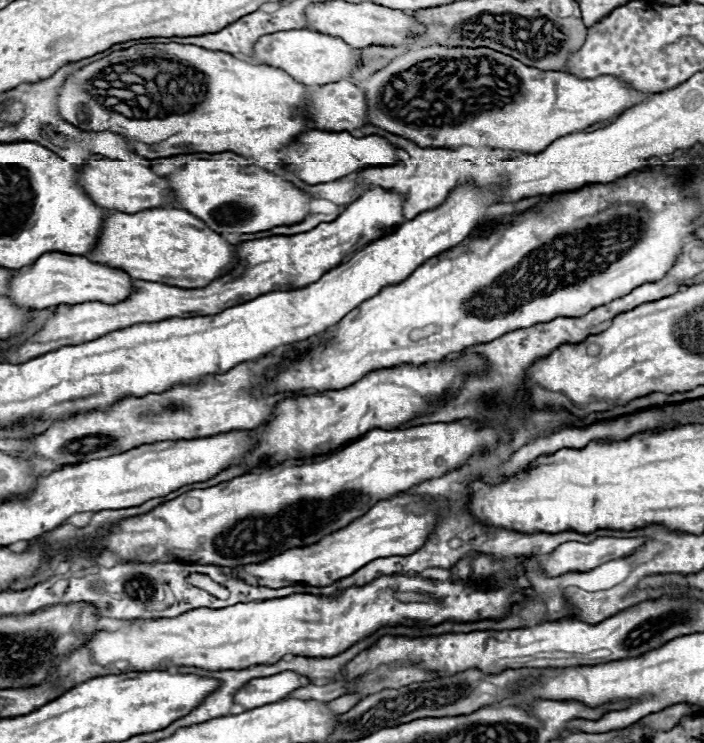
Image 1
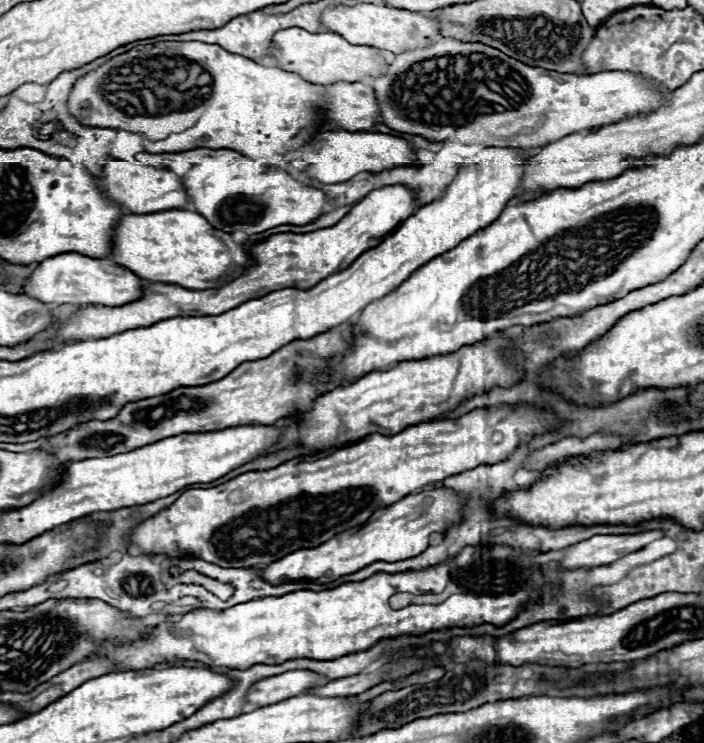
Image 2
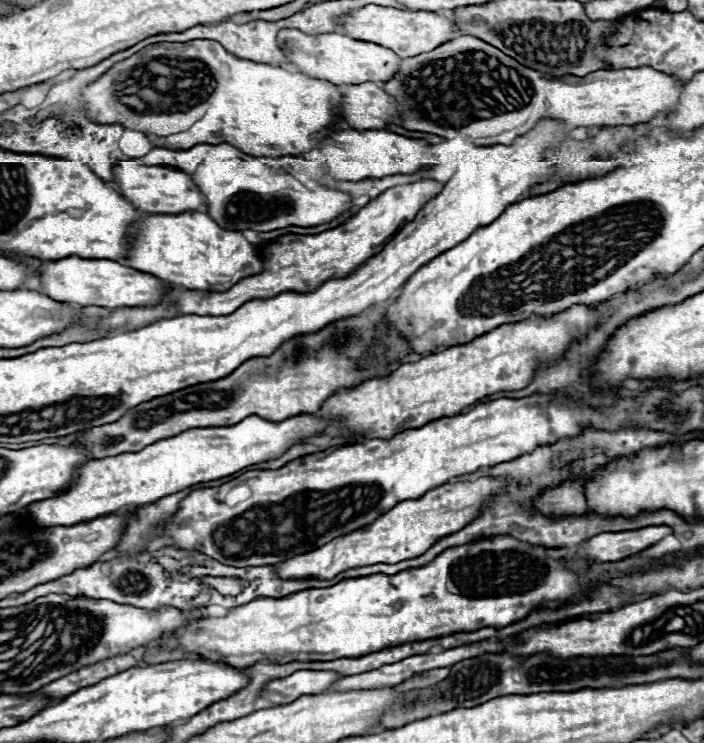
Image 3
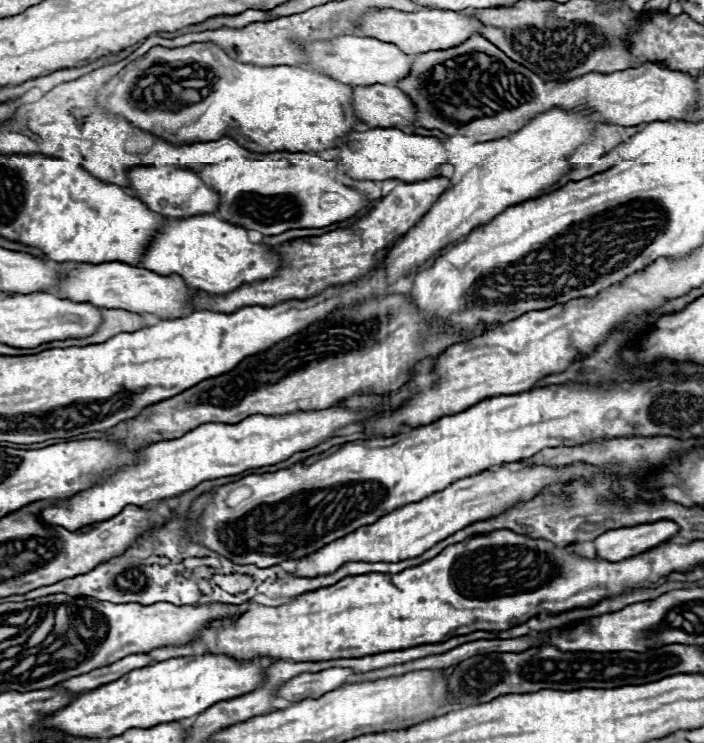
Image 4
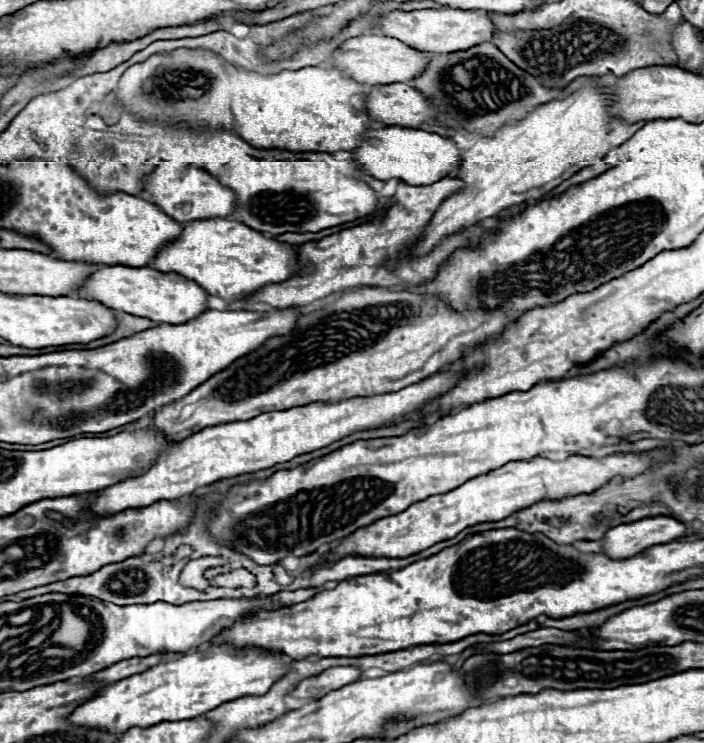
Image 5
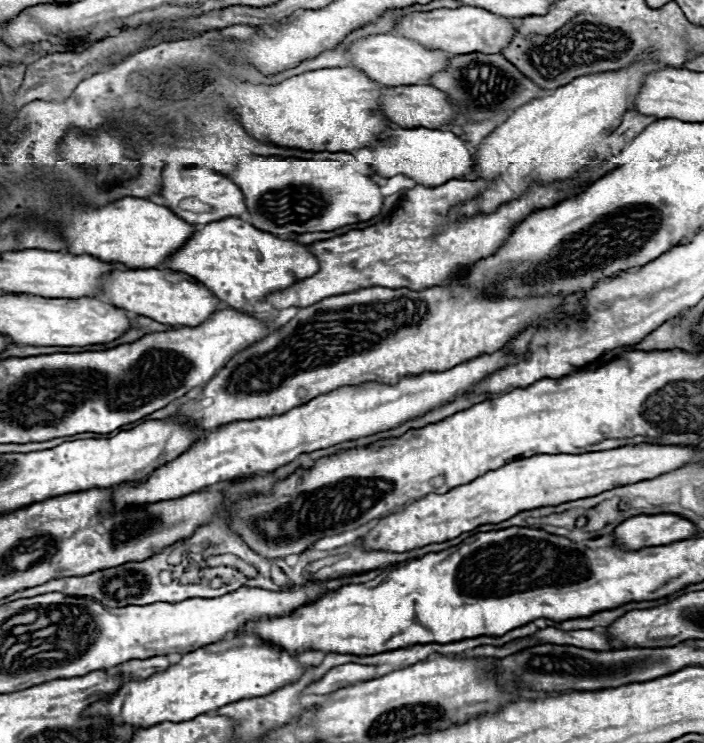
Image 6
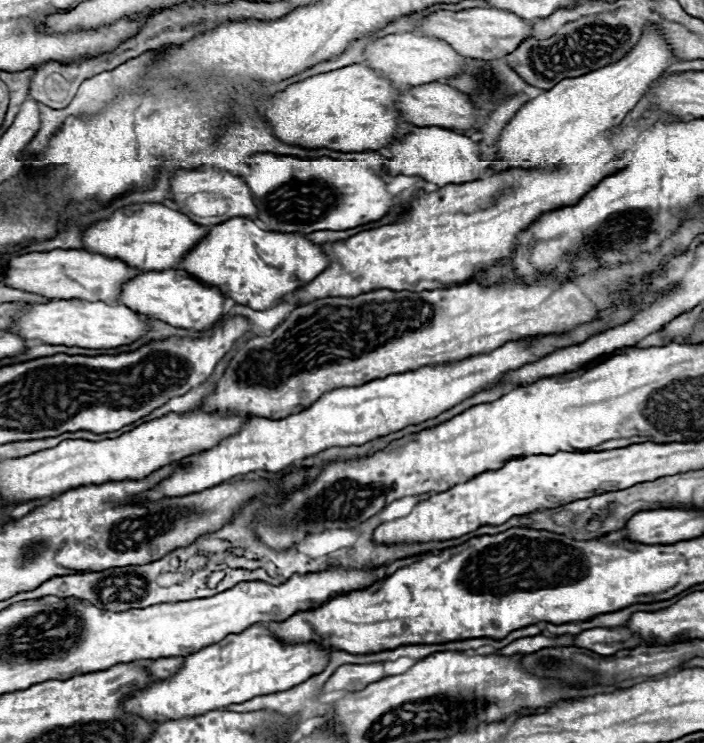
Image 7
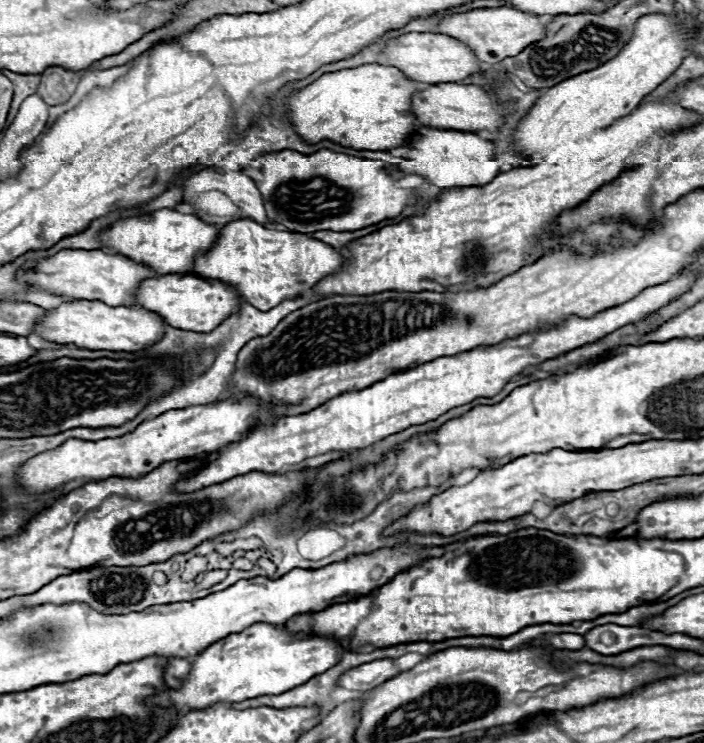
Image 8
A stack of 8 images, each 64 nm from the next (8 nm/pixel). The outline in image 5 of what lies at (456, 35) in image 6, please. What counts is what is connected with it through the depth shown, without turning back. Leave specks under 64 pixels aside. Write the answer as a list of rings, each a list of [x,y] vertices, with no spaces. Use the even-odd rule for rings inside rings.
[[[432,8],[432,10],[414,10],[414,12],[402,12],[402,10],[388,12],[378,20],[378,30],[382,36],[398,38],[400,42],[406,42],[406,46],[414,46],[414,50],[448,54],[454,50],[466,50],[482,42],[492,42],[494,24],[488,18],[488,14],[482,10]]]

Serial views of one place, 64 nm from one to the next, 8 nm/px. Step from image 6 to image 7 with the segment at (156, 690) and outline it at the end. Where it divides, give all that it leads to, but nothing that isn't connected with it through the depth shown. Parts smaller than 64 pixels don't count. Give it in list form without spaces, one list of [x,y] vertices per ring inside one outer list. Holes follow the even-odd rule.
[[[254,624],[240,634],[230,634],[218,644],[210,644],[184,658],[184,666],[166,680],[154,680],[142,690],[134,690],[132,698],[122,702],[128,714],[140,716],[146,722],[180,720],[210,710],[220,710],[230,704],[240,704],[254,696],[274,694],[304,682],[322,672],[328,664],[330,650],[318,644],[284,644],[270,634],[262,624]]]

